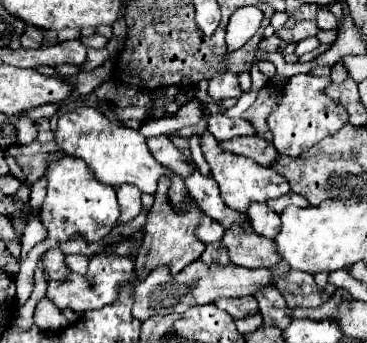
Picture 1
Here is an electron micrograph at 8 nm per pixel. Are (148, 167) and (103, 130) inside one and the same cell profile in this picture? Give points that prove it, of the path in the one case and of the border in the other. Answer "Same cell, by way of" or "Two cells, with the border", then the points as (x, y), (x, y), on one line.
Same cell, by way of (123, 160)

